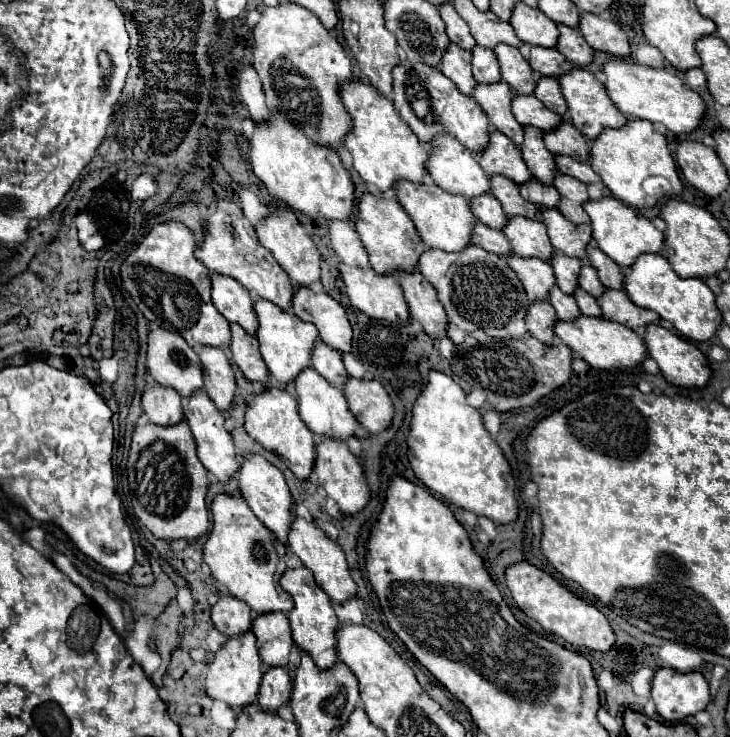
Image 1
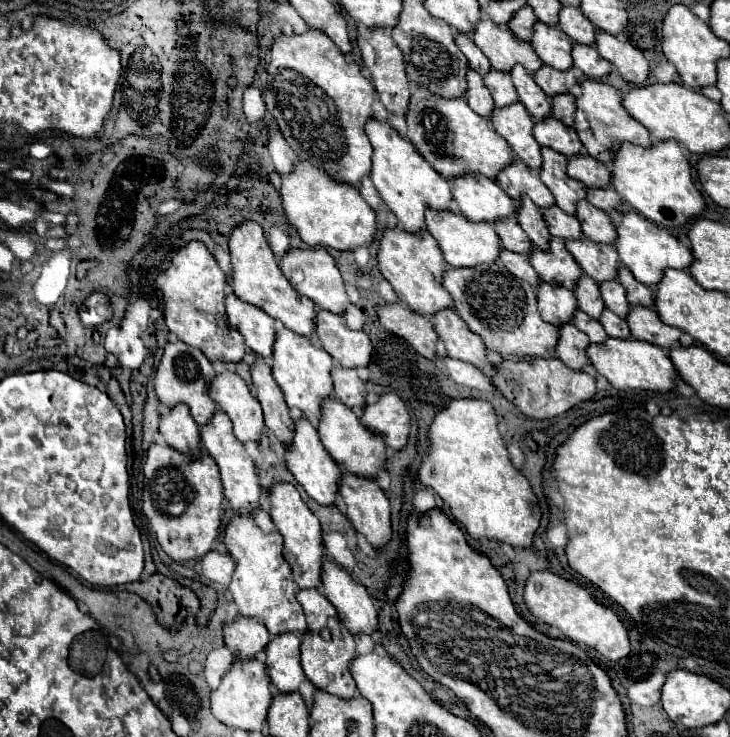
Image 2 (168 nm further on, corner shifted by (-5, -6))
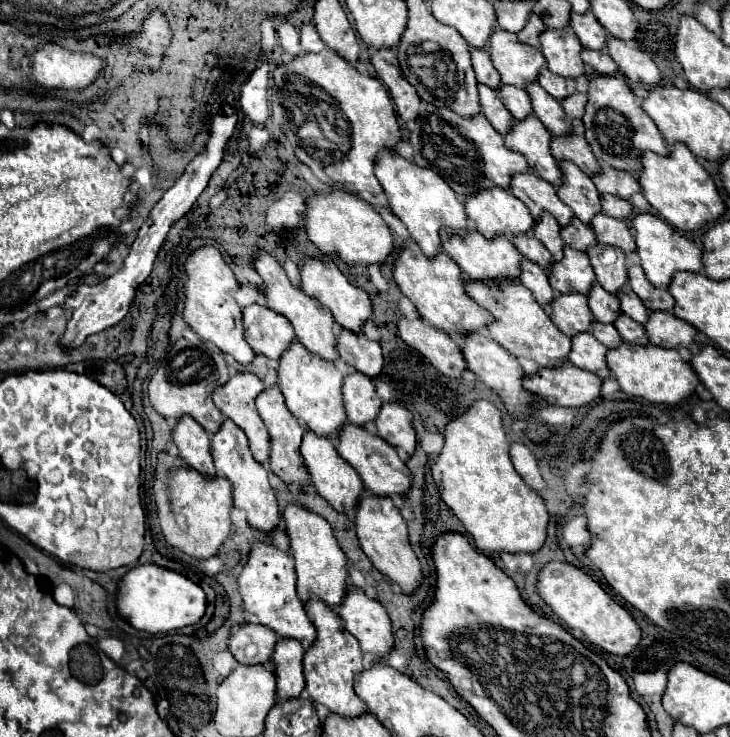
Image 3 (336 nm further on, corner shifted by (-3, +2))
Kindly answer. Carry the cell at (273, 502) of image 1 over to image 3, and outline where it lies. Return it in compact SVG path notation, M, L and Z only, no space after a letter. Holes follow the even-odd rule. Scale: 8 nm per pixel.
M290 505L284 511L284 519L290 537L290 549L296 559L298 597L302 599L302 603L310 599L320 599L330 607L340 607L348 591L348 569L346 569L346 555L340 549L330 523L316 513L306 511L300 505Z

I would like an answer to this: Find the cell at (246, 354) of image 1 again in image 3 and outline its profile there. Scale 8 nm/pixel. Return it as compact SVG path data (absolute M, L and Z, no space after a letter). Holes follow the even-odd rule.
M274 385L274 387L268 387L262 395L258 395L256 399L256 407L258 407L258 413L260 417L264 419L264 423L268 423L268 431L270 431L270 437L272 437L272 455L270 455L270 471L274 475L278 475L286 485L298 485L300 489L304 487L310 487L310 473L302 461L302 455L300 455L300 443L302 443L302 435L304 435L304 427L298 423L296 417L292 417L288 413L288 407L284 403L284 397L280 393L280 387Z

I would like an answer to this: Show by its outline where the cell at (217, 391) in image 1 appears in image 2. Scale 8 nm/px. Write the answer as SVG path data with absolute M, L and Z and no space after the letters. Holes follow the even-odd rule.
M232 371L218 373L210 381L208 393L214 403L232 419L234 435L242 443L260 439L260 435L264 433L262 409L240 375Z

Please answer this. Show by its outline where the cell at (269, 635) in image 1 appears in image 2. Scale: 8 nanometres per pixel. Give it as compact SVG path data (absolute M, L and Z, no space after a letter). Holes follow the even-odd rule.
M280 633L278 637L272 637L270 643L264 649L266 655L266 669L276 685L278 691L298 691L298 685L306 679L302 667L300 667L300 637L296 633Z

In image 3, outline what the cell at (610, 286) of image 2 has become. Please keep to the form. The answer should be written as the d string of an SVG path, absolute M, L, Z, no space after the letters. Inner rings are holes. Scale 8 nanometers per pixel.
M626 285L626 289L620 289L618 299L622 303L622 313L632 317L640 325L646 325L646 321L648 321L648 309L640 301L640 297L630 289L630 285Z

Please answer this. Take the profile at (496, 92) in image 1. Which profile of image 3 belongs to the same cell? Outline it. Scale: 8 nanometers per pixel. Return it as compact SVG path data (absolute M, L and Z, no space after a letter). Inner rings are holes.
M536 115L526 117L524 121L514 121L512 131L504 137L510 151L522 153L530 165L530 171L552 185L562 185L562 171L556 159L550 153L552 135L544 129L542 121Z

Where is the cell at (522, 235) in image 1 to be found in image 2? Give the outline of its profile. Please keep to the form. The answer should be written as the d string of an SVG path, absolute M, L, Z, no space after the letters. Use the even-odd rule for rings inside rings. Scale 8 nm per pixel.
M550 237L546 251L534 247L534 251L528 253L528 259L542 281L560 283L568 289L574 289L576 279L582 273L574 257L566 251L564 241L558 237Z

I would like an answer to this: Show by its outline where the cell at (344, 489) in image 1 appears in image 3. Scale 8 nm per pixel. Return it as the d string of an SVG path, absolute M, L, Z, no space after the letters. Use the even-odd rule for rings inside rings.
M368 491L362 495L360 505L356 509L356 531L360 539L360 547L366 557L374 563L374 567L386 575L390 581L398 583L404 595L412 595L422 585L422 565L408 541L406 521L402 519L400 511L394 507L390 497L376 497Z

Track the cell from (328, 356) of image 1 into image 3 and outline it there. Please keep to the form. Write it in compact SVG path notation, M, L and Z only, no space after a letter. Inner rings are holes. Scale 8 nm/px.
M352 373L344 379L344 405L348 413L348 421L366 427L372 423L382 407L382 399L376 393L376 387L370 377L364 377L362 373Z

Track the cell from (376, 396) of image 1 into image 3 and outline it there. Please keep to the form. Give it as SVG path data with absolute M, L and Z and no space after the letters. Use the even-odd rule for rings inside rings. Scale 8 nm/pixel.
M384 403L376 421L378 435L392 447L402 447L408 455L416 449L416 431L412 427L412 413L398 403Z

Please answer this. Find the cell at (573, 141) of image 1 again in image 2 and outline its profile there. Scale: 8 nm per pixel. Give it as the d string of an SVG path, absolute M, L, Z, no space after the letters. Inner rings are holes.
M574 155L568 159L570 177L582 181L584 185L606 187L610 183L610 167L588 155Z

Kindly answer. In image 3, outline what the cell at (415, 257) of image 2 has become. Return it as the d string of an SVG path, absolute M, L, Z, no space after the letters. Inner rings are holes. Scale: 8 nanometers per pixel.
M410 239L402 249L400 257L394 261L394 279L400 291L416 305L422 319L426 319L432 327L448 333L448 335L468 335L480 329L486 329L494 317L466 293L464 275L460 267L444 253L436 257L436 261L428 261L420 247Z

